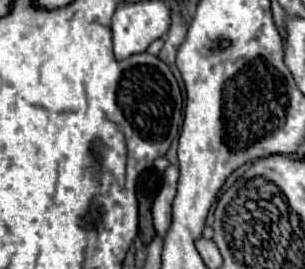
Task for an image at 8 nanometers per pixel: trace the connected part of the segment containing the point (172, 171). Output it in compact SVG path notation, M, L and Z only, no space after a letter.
M169 166L163 174L163 188L159 192L159 196L153 202L153 224L155 230L161 238L167 236L169 228L171 228L171 220L173 220L173 200L177 194L177 180L179 180L179 170L177 166Z

